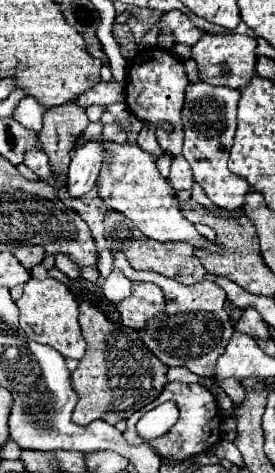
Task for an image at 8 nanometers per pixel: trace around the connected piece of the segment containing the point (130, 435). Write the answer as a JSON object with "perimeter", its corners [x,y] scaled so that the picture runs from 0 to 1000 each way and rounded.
{"perimeter":[[[495,869],[495,873],[480,873],[480,882],[465,886],[465,903],[458,903],[458,911],[444,915],[444,920],[451,920],[451,928],[458,928],[473,941],[487,941],[487,945],[516,941],[516,928],[509,928],[509,924],[502,924],[502,915],[487,911],[487,899],[495,899],[502,882],[516,882],[516,877],[524,877],[516,869]]]}

